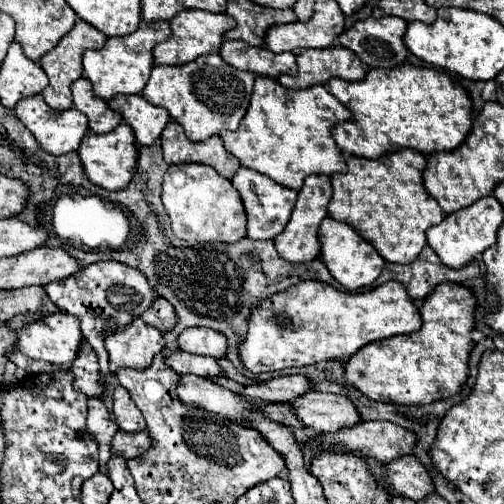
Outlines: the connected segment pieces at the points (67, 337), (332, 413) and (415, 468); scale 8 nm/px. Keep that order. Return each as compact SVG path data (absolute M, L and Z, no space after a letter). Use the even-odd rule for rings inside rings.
M68 313L46 315L38 321L26 323L20 329L12 329L12 331L16 333L16 349L22 355L26 355L30 359L42 359L42 361L48 361L54 365L68 365L74 359L76 349L78 349L80 339L82 339L78 317L68 315Z
M306 391L290 401L288 407L296 413L304 427L310 427L318 433L338 431L360 421L360 415L350 399L330 393Z
M402 455L384 465L384 479L398 495L410 499L422 499L422 495L434 493L428 471L414 455Z

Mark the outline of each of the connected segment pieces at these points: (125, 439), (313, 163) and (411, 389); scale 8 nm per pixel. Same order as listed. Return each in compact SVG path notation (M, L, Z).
M142 429L138 433L128 433L128 431L120 431L114 435L112 439L112 447L114 451L122 451L122 455L126 455L126 459L134 459L138 455L142 455L144 451L148 451L152 447L150 433L148 429Z
M256 77L252 99L240 127L236 131L222 131L220 137L242 167L254 169L298 191L310 173L332 175L346 171L344 155L330 135L330 129L346 119L350 119L350 111L324 85L292 91L276 79Z
M456 283L436 285L426 297L424 305L420 307L422 327L414 333L388 337L362 347L344 363L344 379L348 381L348 385L356 387L364 397L382 403L432 403L454 395L456 391L460 391L468 377L468 355L474 347L474 341L470 339L470 333L474 329L474 307L476 299L468 287Z

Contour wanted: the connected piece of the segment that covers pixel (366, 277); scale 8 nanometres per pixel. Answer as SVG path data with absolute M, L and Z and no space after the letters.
M326 217L320 225L318 235L320 235L320 243L322 243L322 261L326 263L326 267L334 275L334 279L340 281L340 285L346 287L348 291L356 291L360 287L372 285L378 279L378 275L382 273L382 267L386 261L380 257L380 253L374 249L374 245L368 239L364 239L352 225Z

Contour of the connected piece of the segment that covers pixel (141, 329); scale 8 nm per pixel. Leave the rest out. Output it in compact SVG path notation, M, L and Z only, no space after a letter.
M136 317L126 327L112 325L106 333L106 351L110 355L110 371L118 367L148 367L152 357L164 349L162 333Z

